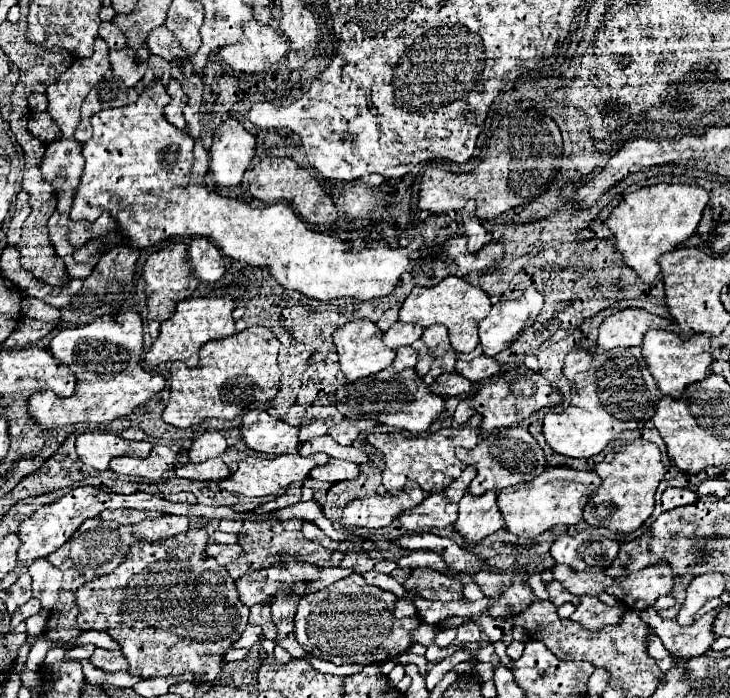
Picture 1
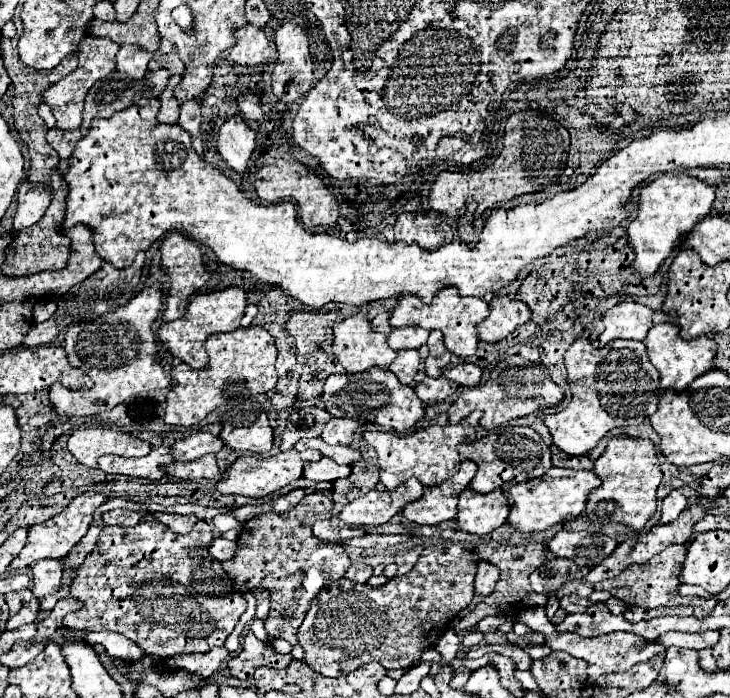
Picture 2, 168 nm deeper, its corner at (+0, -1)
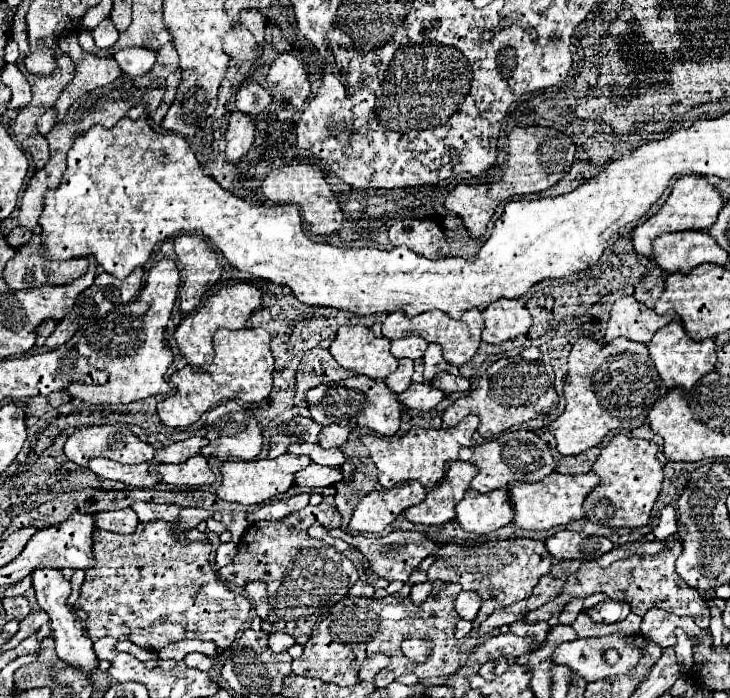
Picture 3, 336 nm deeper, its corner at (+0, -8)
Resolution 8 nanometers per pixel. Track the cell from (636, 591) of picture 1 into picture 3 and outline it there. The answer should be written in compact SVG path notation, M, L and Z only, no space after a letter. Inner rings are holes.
M673 537L667 541L665 553L659 555L633 555L621 561L615 561L607 569L599 567L595 561L583 561L581 569L567 577L565 587L561 595L557 595L553 601L541 605L535 611L529 611L523 619L525 621L547 621L551 615L559 615L565 603L569 603L575 597L589 597L593 593L605 593L613 601L627 601L631 605L631 611L637 615L645 615L651 607L665 609L675 615L687 615L693 617L695 623L703 629L709 627L709 605L707 599L699 595L699 591L691 589L677 573L675 573L675 561L681 553L681 543Z

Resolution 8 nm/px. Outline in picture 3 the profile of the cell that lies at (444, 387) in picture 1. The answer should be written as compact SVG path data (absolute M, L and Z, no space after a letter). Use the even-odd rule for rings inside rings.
M411 383L407 391L399 395L399 401L409 409L429 411L445 399L445 393L435 389L431 383Z

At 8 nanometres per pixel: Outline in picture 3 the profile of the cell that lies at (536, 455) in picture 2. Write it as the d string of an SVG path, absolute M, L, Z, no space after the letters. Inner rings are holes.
M523 429L501 433L497 439L481 443L477 447L461 447L459 459L469 461L479 467L479 473L471 481L471 487L479 493L491 493L493 489L503 489L515 481L537 483L555 469L555 461L551 457L547 443L541 437L537 437L535 433L523 431Z

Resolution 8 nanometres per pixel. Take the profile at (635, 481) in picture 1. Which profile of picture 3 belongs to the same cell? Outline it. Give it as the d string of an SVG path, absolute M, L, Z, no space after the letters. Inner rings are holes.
M615 435L599 453L593 471L601 483L585 497L585 517L605 527L643 527L649 523L653 503L663 485L663 465L657 459L657 445L645 439Z

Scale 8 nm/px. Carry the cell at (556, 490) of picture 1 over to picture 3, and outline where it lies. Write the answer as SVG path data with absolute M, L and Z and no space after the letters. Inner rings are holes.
M557 471L549 473L539 483L511 483L509 497L513 501L515 517L513 523L521 529L545 531L551 527L567 525L583 517L583 499L599 485L599 477L591 471L585 475L561 475Z

